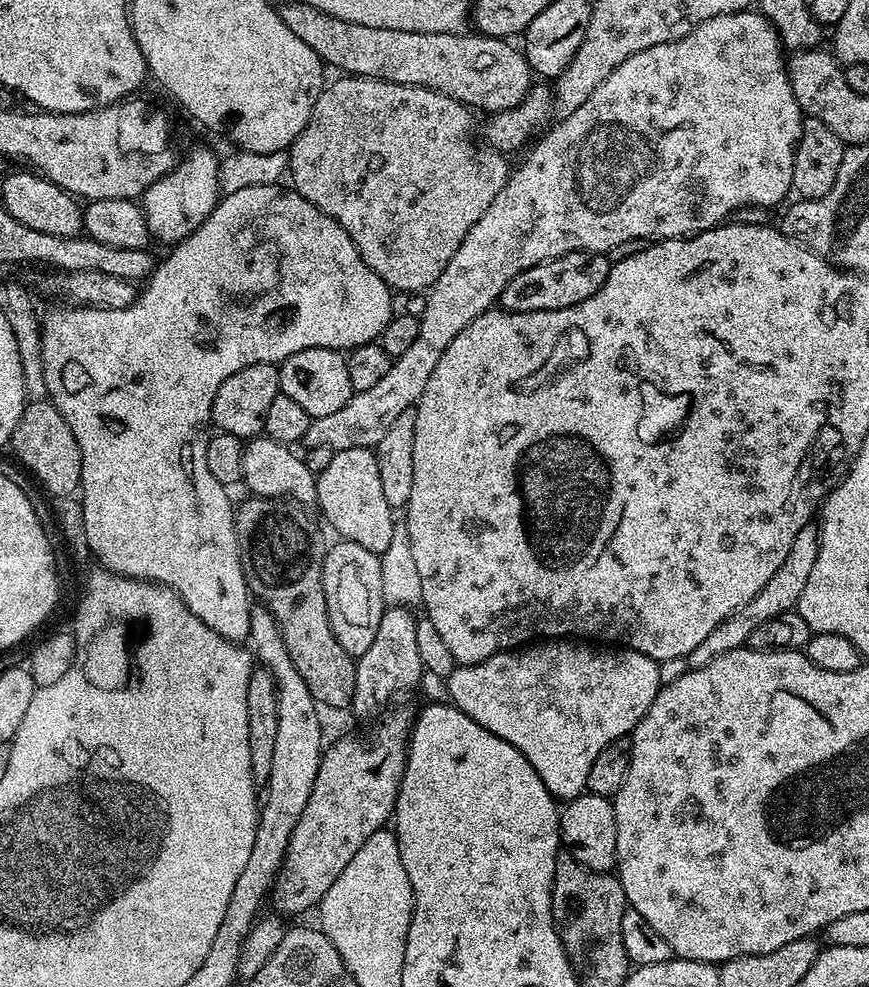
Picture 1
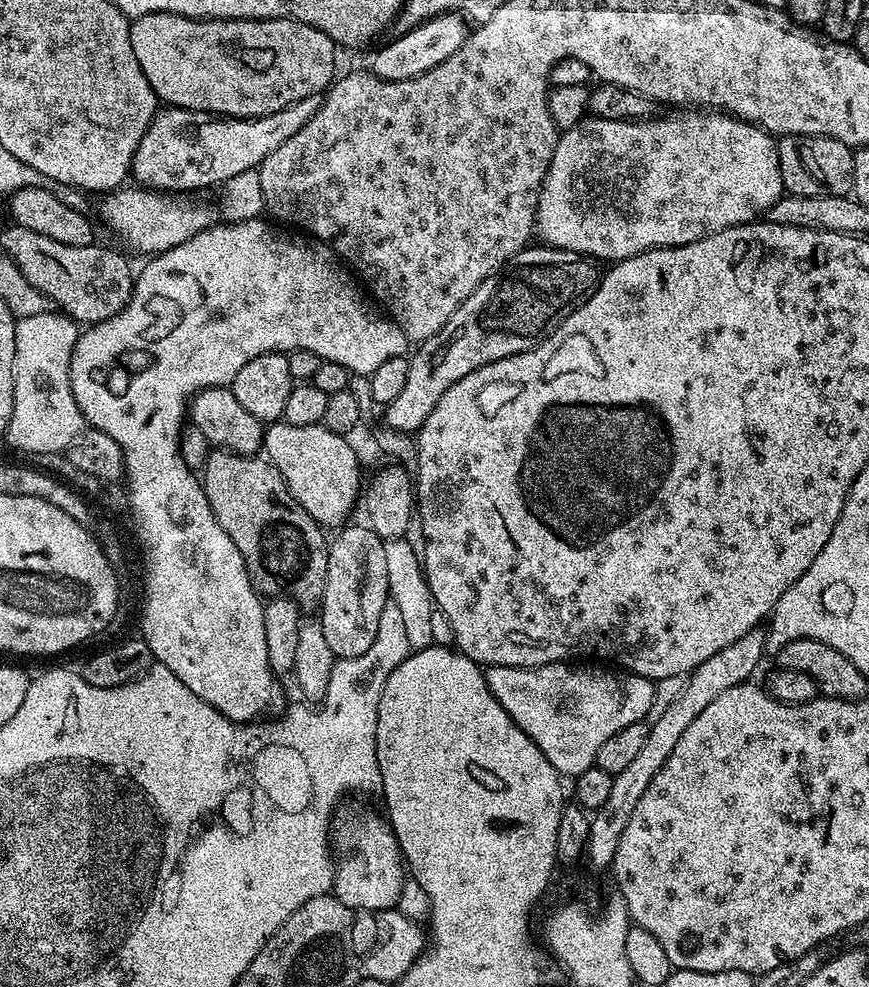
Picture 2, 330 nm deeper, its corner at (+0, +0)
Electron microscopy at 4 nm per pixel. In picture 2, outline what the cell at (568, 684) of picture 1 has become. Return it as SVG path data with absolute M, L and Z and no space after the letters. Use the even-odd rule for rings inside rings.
M561 662L544 664L541 668L515 668L514 666L491 666L484 672L486 682L494 698L510 714L512 721L529 736L546 754L550 766L564 778L581 776L587 768L593 767L596 755L613 734L623 730L634 722L644 720L654 702L656 685L645 676L636 676L633 672L615 670L607 672L607 667L575 668L575 663Z

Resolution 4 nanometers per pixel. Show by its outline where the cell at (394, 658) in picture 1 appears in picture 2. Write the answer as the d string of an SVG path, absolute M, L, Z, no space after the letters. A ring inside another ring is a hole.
M341 803L337 807L334 813L334 827L330 832L331 843L339 856L334 864L332 892L346 907L355 908L358 912L377 913L395 909L400 903L402 886L406 879L406 865L404 857L400 855L400 843L392 832L391 824L381 813L379 816L374 809L367 808L364 804L348 803Z

